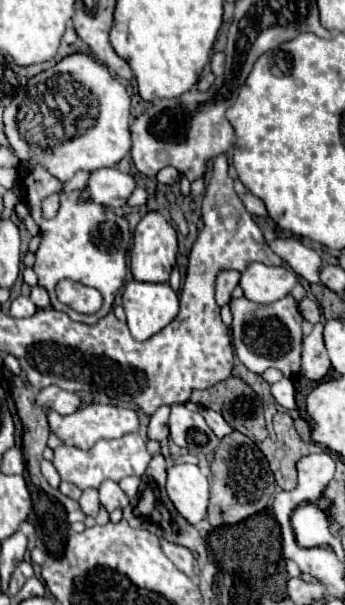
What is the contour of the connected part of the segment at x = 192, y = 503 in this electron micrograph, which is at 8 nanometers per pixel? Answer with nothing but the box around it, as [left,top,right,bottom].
[166,464,208,526]

